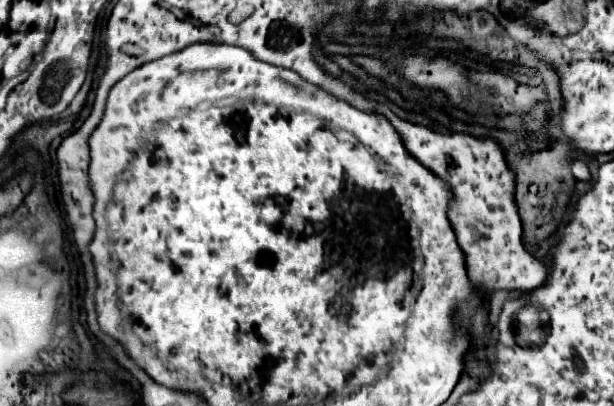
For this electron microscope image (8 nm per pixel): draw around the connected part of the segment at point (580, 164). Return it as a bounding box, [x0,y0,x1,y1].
[569,159,591,181]

